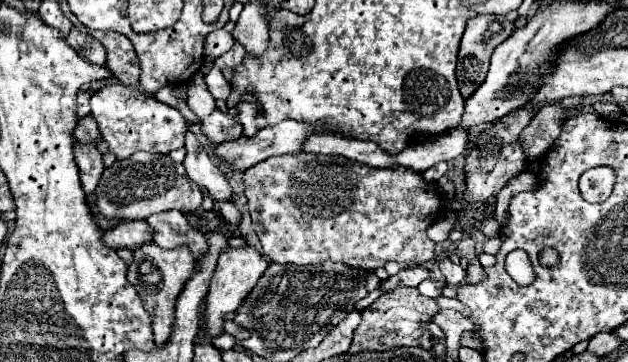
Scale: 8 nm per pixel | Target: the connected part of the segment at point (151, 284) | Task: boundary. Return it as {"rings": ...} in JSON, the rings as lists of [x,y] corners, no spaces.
{"rings":[[[144,243],[134,251],[134,261],[128,267],[128,279],[136,287],[142,299],[146,299],[146,307],[152,315],[152,331],[154,341],[166,343],[170,337],[172,321],[174,321],[174,301],[176,295],[182,291],[190,275],[194,273],[194,257],[188,247],[176,247],[176,249],[162,249],[156,243]]]}

